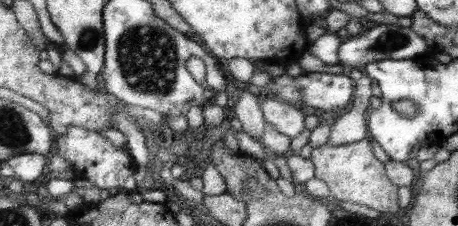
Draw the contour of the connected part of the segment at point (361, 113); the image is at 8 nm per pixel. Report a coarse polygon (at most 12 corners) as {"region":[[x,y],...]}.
{"region":[[371,76],[355,82],[345,116],[331,124],[327,146],[357,144],[367,138]]}

